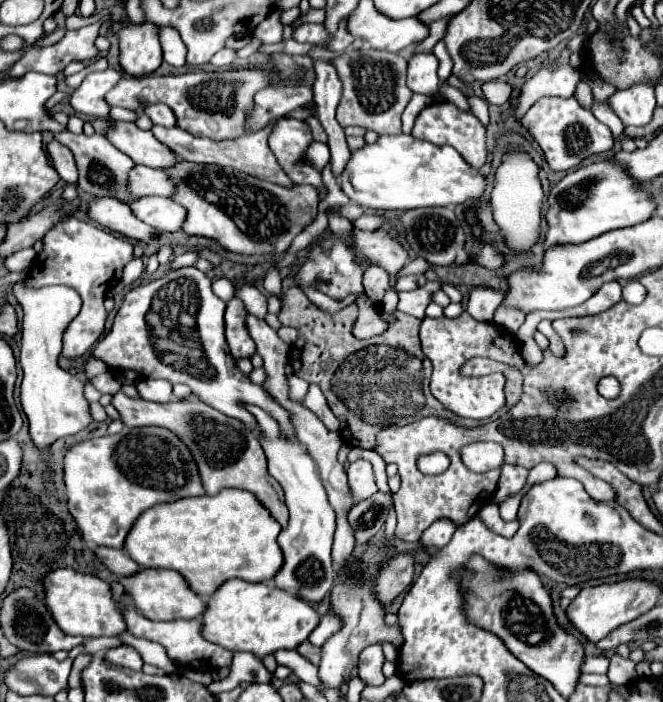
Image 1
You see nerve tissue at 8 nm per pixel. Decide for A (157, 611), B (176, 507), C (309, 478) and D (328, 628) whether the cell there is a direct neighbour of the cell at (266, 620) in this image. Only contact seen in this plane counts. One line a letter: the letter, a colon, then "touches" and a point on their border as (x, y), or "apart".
A: touches (204, 609)
B: touches (242, 580)
C: touches (293, 593)
D: touches (315, 627)

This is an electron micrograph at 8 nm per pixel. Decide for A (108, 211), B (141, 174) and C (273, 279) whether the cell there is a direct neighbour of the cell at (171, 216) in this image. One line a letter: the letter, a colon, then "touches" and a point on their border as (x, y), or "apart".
A: touches (143, 220)
B: touches (155, 195)
C: apart

